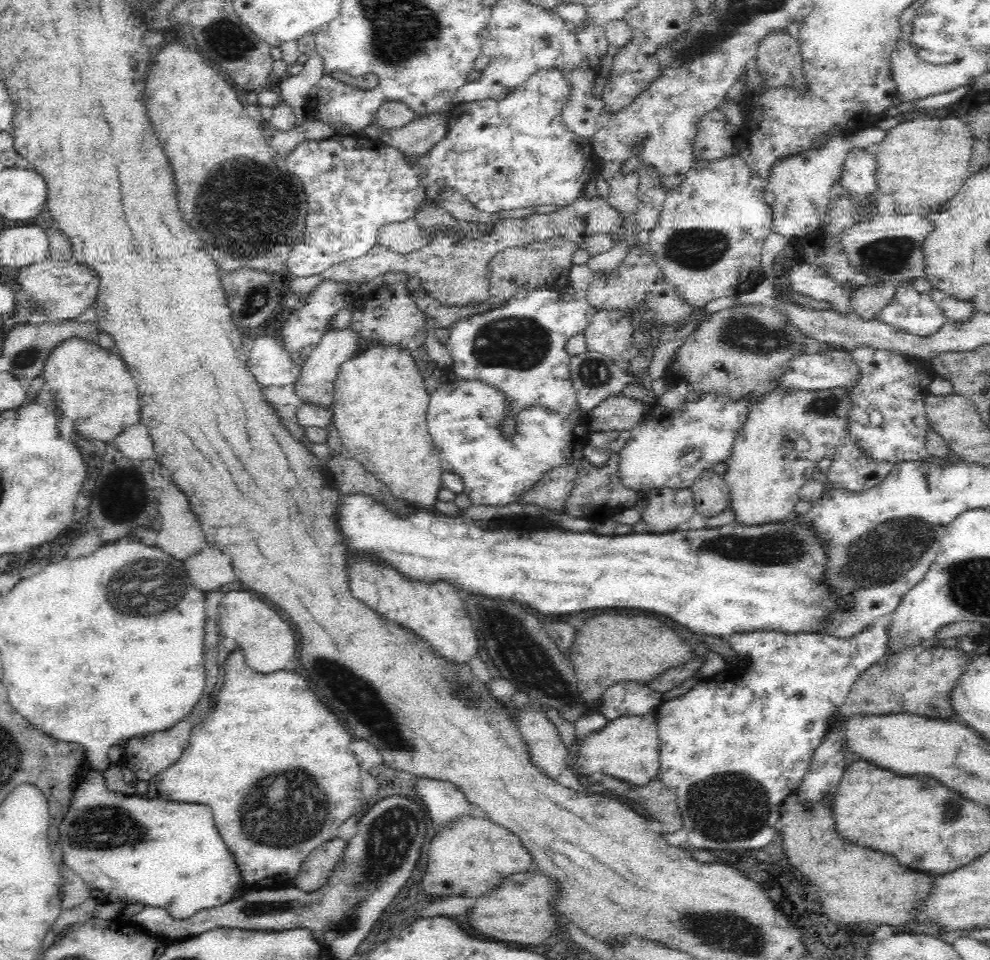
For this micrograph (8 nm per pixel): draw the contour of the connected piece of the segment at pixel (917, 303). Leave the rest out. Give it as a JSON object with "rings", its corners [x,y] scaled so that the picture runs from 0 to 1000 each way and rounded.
{"rings":[[[913,296],[898,319],[885,333],[914,348],[936,352],[946,348],[955,336],[953,325],[936,305],[929,305],[920,296]]]}

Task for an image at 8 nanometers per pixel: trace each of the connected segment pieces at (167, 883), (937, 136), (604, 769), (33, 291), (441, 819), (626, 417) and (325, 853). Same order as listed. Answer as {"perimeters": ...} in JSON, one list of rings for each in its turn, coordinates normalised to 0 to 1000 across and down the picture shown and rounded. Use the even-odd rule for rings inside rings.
{"perimeters":[[[[95,804],[95,810],[83,815],[83,819],[75,825],[71,846],[61,858],[61,879],[65,885],[65,898],[87,918],[91,933],[95,933],[95,936],[115,942],[121,940],[164,946],[165,950],[176,958],[190,958],[204,948],[214,948],[235,940],[243,932],[238,929],[244,929],[246,922],[238,893],[218,864],[211,840],[190,840],[180,835],[168,835],[162,831],[147,835],[139,829],[129,831],[124,827],[109,825],[105,821],[101,804]],[[109,875],[125,875],[127,879],[103,883],[103,877]]],[[[925,121],[920,126],[912,126],[911,128],[897,135],[895,144],[892,144],[891,148],[889,148],[889,150],[887,150],[887,152],[882,155],[886,171],[885,192],[887,195],[887,201],[899,202],[899,204],[903,206],[902,209],[906,216],[906,222],[908,223],[916,222],[926,224],[925,219],[933,219],[933,217],[929,217],[933,208],[935,208],[935,210],[943,208],[943,217],[945,217],[945,213],[949,215],[949,210],[952,210],[952,213],[956,213],[956,208],[960,208],[971,197],[970,194],[972,194],[980,184],[977,175],[979,174],[980,165],[982,163],[982,153],[983,144],[980,140],[979,133],[976,131],[976,128],[969,123],[964,123],[963,121],[956,121],[954,123],[948,123],[945,121]]],[[[663,741],[653,746],[628,746],[617,750],[605,761],[597,763],[588,769],[582,769],[584,785],[578,781],[574,788],[576,796],[587,813],[596,806],[606,804],[609,807],[626,811],[637,818],[653,818],[663,810],[666,803]]],[[[46,269],[43,273],[18,281],[18,296],[30,314],[36,315],[39,324],[49,333],[66,334],[78,332],[85,327],[97,313],[100,291],[95,281],[76,272],[60,273],[56,269]]],[[[422,809],[418,815],[418,829],[424,838],[428,838],[438,858],[448,858],[458,852],[475,848],[474,835],[453,814]]],[[[616,411],[608,417],[602,425],[592,431],[594,448],[610,449],[630,448],[640,446],[648,440],[657,428],[648,424],[643,417],[632,415],[629,411]]],[[[340,872],[318,883],[306,897],[305,904],[299,910],[295,923],[307,930],[327,923],[337,903],[344,897],[349,877]]]]}

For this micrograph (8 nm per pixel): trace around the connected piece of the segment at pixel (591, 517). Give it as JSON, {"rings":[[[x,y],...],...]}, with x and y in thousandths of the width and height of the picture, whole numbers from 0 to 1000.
{"rings":[[[617,471],[617,475],[610,484],[602,485],[589,477],[583,484],[583,498],[579,509],[575,513],[567,527],[570,535],[577,535],[580,540],[591,540],[595,543],[618,541],[620,535],[640,529],[649,519],[649,515],[641,510],[634,510],[625,503],[626,474]]]}

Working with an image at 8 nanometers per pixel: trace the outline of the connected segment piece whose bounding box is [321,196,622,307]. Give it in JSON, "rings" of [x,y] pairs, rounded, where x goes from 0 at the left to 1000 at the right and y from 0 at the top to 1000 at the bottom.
{"rings":[[[589,204],[582,206],[577,214],[565,217],[558,223],[535,223],[531,227],[506,228],[487,248],[473,248],[467,240],[459,235],[440,235],[440,240],[431,246],[431,253],[423,259],[406,265],[390,260],[390,265],[376,265],[370,261],[362,269],[347,271],[342,276],[333,277],[324,284],[327,292],[341,295],[358,295],[360,298],[370,296],[380,289],[390,285],[406,284],[408,289],[423,290],[424,305],[442,313],[455,320],[477,320],[489,315],[494,308],[493,275],[497,268],[513,257],[551,251],[557,247],[568,247],[583,254],[590,253],[598,245],[616,243],[618,249],[626,248],[628,242],[626,224],[617,217],[612,206],[592,208]]]}

